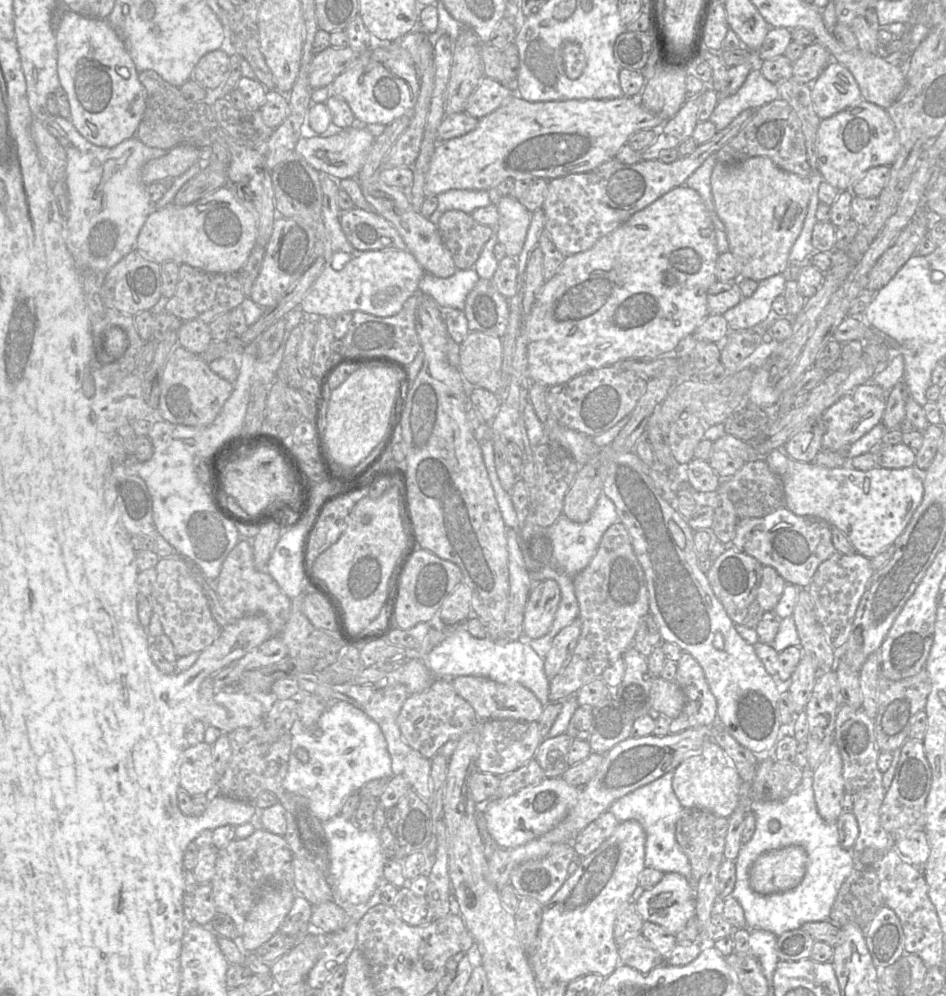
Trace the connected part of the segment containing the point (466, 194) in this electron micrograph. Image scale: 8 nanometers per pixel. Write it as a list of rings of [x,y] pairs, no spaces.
[[[451,189],[437,195],[438,206],[428,217],[437,227],[439,218],[448,210],[460,210],[467,214],[491,204],[489,190]]]

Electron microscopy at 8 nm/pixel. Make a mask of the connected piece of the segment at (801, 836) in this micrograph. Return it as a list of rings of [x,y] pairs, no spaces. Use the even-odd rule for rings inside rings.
[[[772,753],[758,755],[759,763],[751,782],[751,811],[755,815],[756,827],[751,840],[742,844],[738,856],[734,860],[736,867],[736,882],[731,893],[744,910],[746,928],[761,929],[775,934],[799,929],[807,922],[829,920],[831,908],[838,891],[847,877],[857,866],[857,857],[852,850],[843,848],[839,841],[836,823],[827,823],[817,810],[812,772],[803,768],[803,777],[792,794],[783,800],[772,801],[766,797],[767,776],[775,759]],[[777,820],[780,828],[772,833],[769,822]],[[788,846],[800,846],[807,853],[806,872],[802,881],[793,889],[762,895],[754,892],[749,885],[749,871],[755,860],[765,852],[779,850]]]

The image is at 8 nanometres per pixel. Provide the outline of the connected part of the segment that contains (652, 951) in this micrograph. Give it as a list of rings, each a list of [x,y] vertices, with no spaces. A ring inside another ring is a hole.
[[[641,932],[620,942],[618,953],[620,963],[642,973],[647,973],[665,963],[665,958]]]

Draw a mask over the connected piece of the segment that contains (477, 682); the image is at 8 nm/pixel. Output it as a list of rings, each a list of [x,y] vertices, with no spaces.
[[[457,676],[449,679],[457,694],[474,708],[480,721],[493,719],[538,721],[545,707],[531,690],[519,683],[502,684],[480,676]]]

